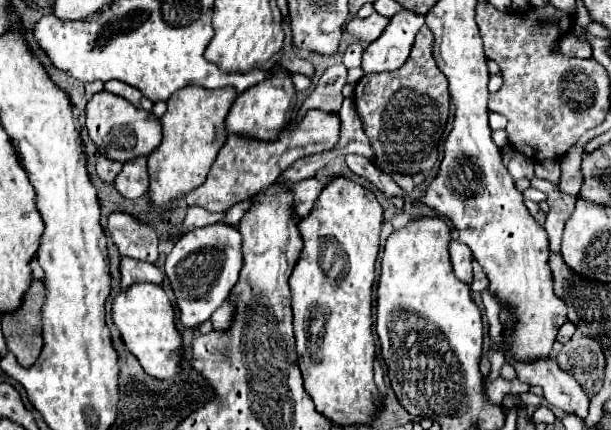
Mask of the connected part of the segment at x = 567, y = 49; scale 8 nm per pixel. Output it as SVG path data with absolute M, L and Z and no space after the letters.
M567 33L565 37L561 37L559 45L561 45L561 53L567 57L583 57L585 59L585 57L591 57L591 53L593 53L591 45L581 43L579 37L573 33Z

